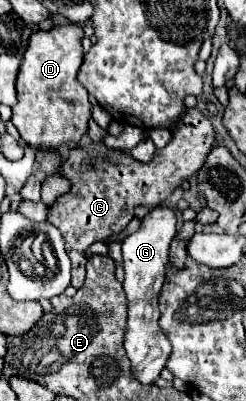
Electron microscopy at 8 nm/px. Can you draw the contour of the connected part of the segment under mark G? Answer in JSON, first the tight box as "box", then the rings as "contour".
{"box":[123,207,177,385],"contour":[[[153,207],[143,219],[139,229],[125,237],[123,241],[123,269],[125,269],[125,281],[123,289],[127,295],[129,305],[129,319],[127,319],[127,333],[125,333],[125,351],[133,365],[133,373],[143,385],[153,385],[155,379],[161,375],[167,353],[171,353],[171,345],[167,343],[167,337],[159,333],[159,303],[157,297],[161,293],[161,285],[165,281],[165,265],[169,255],[169,245],[177,233],[175,229],[177,215],[169,207]]]}

